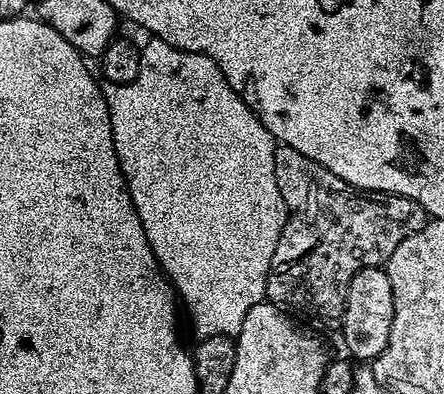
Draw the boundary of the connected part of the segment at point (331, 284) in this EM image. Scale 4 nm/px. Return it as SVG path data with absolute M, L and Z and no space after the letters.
M278 145L275 149L275 181L279 185L279 193L283 193L287 218L279 245L275 245L275 257L271 257L265 299L292 313L298 320L306 319L301 320L306 324L340 328L351 277L368 267L384 265L391 253L395 253L395 249L399 249L399 245L411 237L411 233L419 233L419 229L425 227L425 210L402 195L361 191L355 185L343 181L343 177L335 177L335 173L319 165L319 161L303 157L299 149L284 145Z

